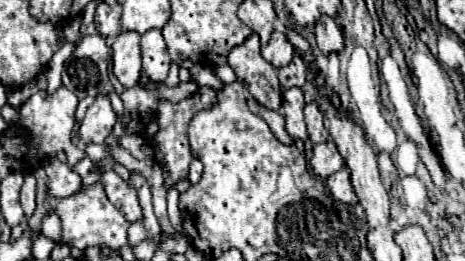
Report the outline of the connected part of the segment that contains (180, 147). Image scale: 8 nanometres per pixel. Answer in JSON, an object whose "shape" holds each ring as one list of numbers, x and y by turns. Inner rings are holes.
{"shape":[[198,88,198,92,186,100,182,100,180,104,170,104,170,102,160,102,160,110,158,110,158,134,156,134,156,156,160,156,162,164,164,164,164,172,166,172,166,188,174,186,180,178,188,176,188,138,186,138,186,128,188,122,192,120,192,116,202,110,202,108,210,108,216,102,216,94,212,88]]}

